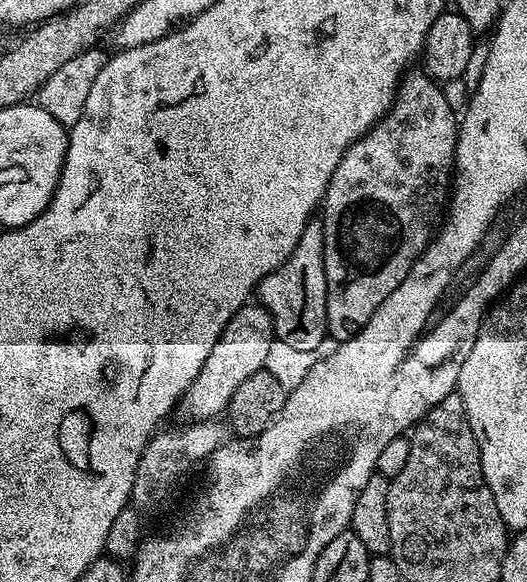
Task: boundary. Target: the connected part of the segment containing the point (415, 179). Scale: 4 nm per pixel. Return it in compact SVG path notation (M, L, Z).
M408 71L400 79L395 90L395 101L391 103L391 108L386 116L380 118L362 138L352 142L345 150L341 162L337 162L337 170L333 170L333 178L329 182L327 192L323 195L321 219L323 221L323 241L325 242L323 265L325 266L325 278L327 279L327 331L330 339L335 342L342 342L351 336L356 336L365 326L365 322L369 322L369 318L375 313L377 306L381 306L381 302L385 302L385 298L389 298L389 294L393 294L393 290L397 290L397 286L401 286L401 282L405 282L409 270L415 264L415 259L431 243L433 229L436 227L437 221L449 200L449 185L453 180L455 166L455 147L459 137L457 113L451 109L449 102L445 102L442 87L432 80L426 71L418 71Z

